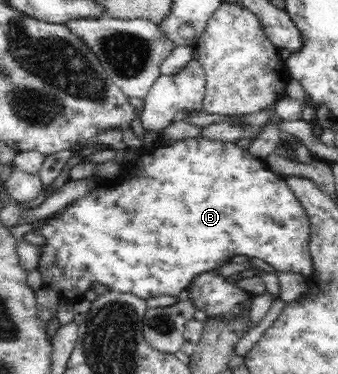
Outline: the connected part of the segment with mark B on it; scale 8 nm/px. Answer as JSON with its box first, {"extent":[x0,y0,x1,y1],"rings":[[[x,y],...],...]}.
{"extent":[37,136,313,300],"rings":[[[199,136],[197,139],[187,139],[187,141],[180,140],[179,143],[173,143],[173,145],[161,145],[157,149],[153,147],[153,151],[141,151],[141,157],[135,167],[141,171],[139,177],[125,179],[117,187],[109,187],[109,189],[99,187],[91,195],[87,195],[87,197],[75,201],[73,205],[69,205],[67,209],[63,209],[59,213],[59,221],[53,219],[39,231],[43,237],[47,237],[47,243],[41,249],[41,259],[39,259],[37,267],[44,279],[42,287],[61,293],[63,299],[79,299],[87,289],[91,289],[91,285],[95,281],[103,283],[111,292],[131,293],[133,296],[145,300],[150,297],[159,297],[159,295],[179,295],[185,287],[192,284],[199,274],[211,272],[211,269],[231,262],[233,255],[262,259],[271,265],[277,274],[291,272],[306,278],[311,275],[313,261],[311,261],[309,254],[310,222],[302,206],[294,197],[290,187],[287,186],[285,178],[273,174],[263,159],[254,158],[247,149],[241,148],[236,142],[209,141],[203,136]]]}

